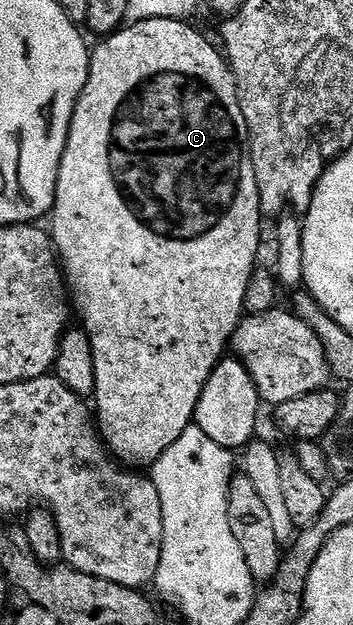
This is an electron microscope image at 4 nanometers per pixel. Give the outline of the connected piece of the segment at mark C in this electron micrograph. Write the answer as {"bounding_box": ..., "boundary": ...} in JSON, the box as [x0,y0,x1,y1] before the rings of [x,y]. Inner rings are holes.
{"bounding_box":[50,17,262,467],"boundary":[[[159,17],[158,19],[150,19],[149,21],[128,23],[117,29],[115,33],[105,36],[103,40],[101,40],[104,42],[102,42],[97,49],[95,46],[95,48],[91,50],[86,87],[80,92],[80,98],[78,99],[76,110],[72,116],[72,122],[70,123],[70,131],[66,139],[66,151],[62,155],[62,163],[58,171],[56,202],[52,205],[50,214],[50,222],[52,221],[52,225],[50,224],[52,244],[56,246],[56,252],[59,256],[60,264],[66,278],[66,284],[70,290],[70,297],[74,302],[75,312],[76,309],[80,312],[80,317],[84,320],[81,321],[82,327],[90,339],[90,347],[94,347],[94,379],[96,380],[94,417],[98,422],[100,436],[103,437],[104,444],[108,446],[112,456],[128,467],[152,466],[155,461],[160,458],[162,451],[166,451],[166,447],[170,447],[170,443],[178,443],[182,431],[186,431],[186,427],[193,424],[196,408],[198,407],[198,399],[202,395],[202,391],[206,387],[206,383],[210,379],[214,367],[218,367],[218,363],[223,361],[226,354],[229,352],[232,337],[236,334],[236,329],[246,316],[244,312],[246,286],[250,284],[250,275],[253,269],[257,268],[258,261],[256,261],[256,256],[260,253],[260,220],[262,220],[262,214],[260,212],[260,188],[258,187],[256,176],[254,175],[252,152],[248,146],[246,115],[242,115],[242,107],[240,106],[238,95],[236,94],[236,81],[232,77],[232,69],[228,65],[223,52],[221,52],[217,46],[215,49],[198,30],[191,29],[188,24],[189,22],[187,20],[177,19],[175,17]]]}

